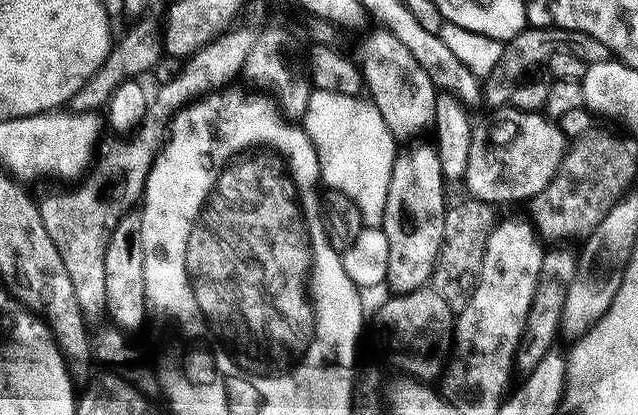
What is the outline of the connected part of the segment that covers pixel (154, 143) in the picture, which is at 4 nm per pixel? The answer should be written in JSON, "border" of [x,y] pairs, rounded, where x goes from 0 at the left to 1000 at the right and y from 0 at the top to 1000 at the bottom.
{"border":[[[373,63],[304,128],[262,202],[246,205],[245,219],[234,234],[230,270],[208,325],[193,335],[197,337],[193,347],[176,349],[168,361],[166,378],[152,388],[154,407],[150,395],[146,407],[147,446],[143,453],[135,453],[130,463],[78,472],[60,492],[69,554],[75,554],[75,573],[82,573],[82,583],[88,583],[88,602],[94,602],[107,670],[119,696],[119,728],[125,728],[129,761],[138,776],[166,761],[169,716],[163,692],[163,627],[169,612],[169,583],[188,525],[224,480],[235,402],[241,398],[241,381],[263,328],[270,292],[299,236],[315,234],[331,217],[353,214],[365,205],[361,200],[367,190],[375,190],[398,92],[397,75]]]}

